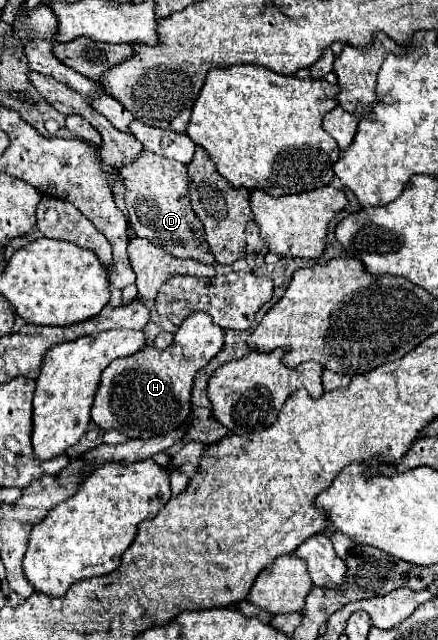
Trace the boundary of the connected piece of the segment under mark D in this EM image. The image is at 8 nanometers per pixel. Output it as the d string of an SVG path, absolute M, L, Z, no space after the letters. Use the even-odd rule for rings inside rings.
M142 149L142 153L132 163L118 167L118 173L126 189L124 201L128 209L128 221L138 237L150 239L154 245L160 245L160 249L176 257L214 265L214 257L208 249L208 243L204 241L202 223L198 217L194 217L190 207L186 165Z

